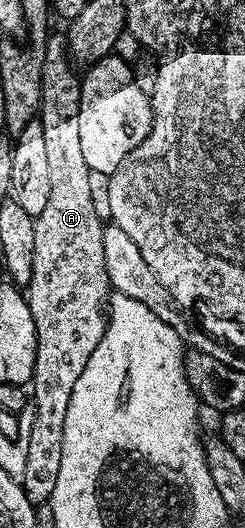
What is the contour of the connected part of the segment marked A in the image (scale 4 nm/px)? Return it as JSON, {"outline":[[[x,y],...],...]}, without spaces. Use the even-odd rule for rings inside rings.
{"outline":[[[49,34],[44,48],[44,64],[40,67],[38,121],[46,136],[50,197],[46,209],[35,216],[34,269],[26,288],[36,330],[36,357],[30,380],[30,403],[33,408],[36,406],[36,420],[26,431],[26,470],[18,481],[33,505],[52,501],[62,466],[66,409],[70,409],[70,397],[74,385],[78,385],[80,371],[86,361],[90,361],[90,353],[98,349],[108,327],[106,312],[113,294],[106,271],[105,224],[100,223],[96,203],[92,200],[94,175],[82,154],[78,129],[82,79],[78,71],[76,75],[75,69],[66,54],[65,36]],[[48,367],[60,375],[48,375]]]}

